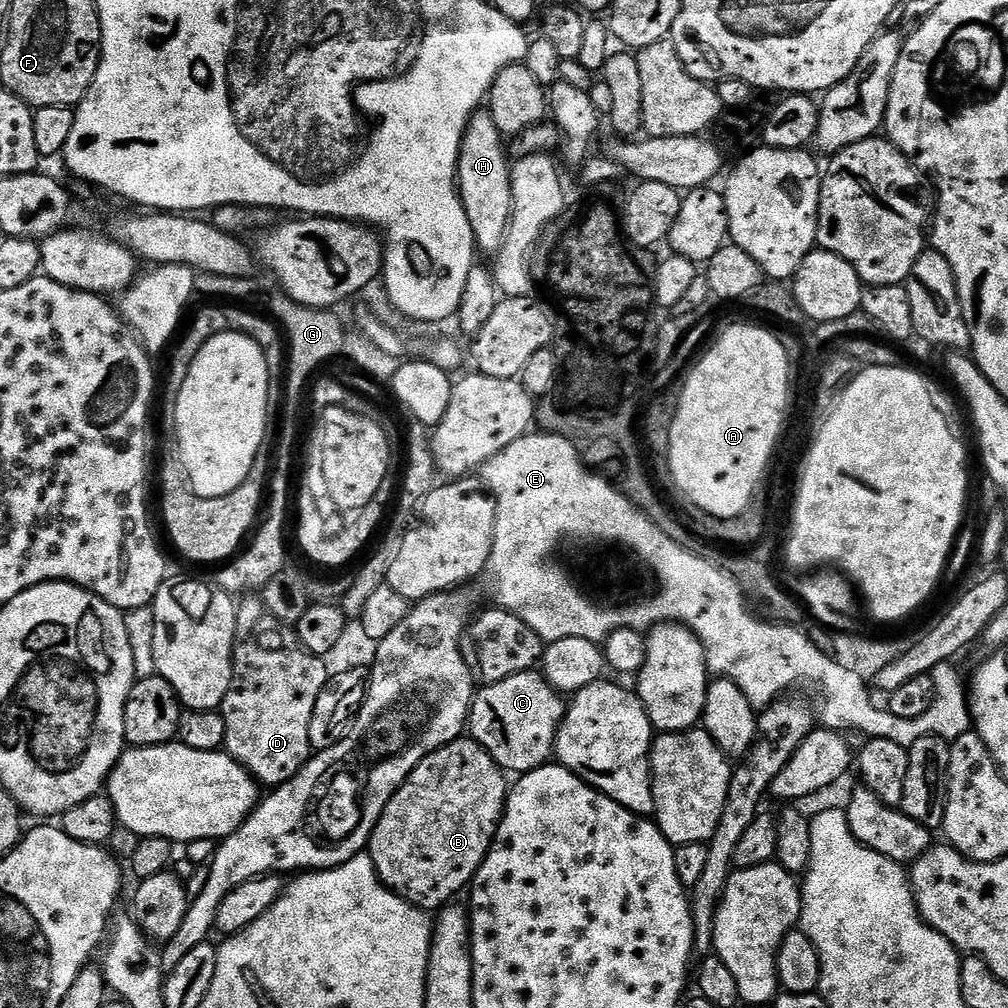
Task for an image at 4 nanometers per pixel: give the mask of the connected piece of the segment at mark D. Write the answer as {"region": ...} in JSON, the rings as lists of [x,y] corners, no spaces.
{"region":[[[248,594],[237,603],[236,606],[236,644],[232,648],[232,685],[226,694],[226,698],[221,702],[219,712],[224,716],[226,722],[226,738],[224,739],[224,748],[228,755],[234,757],[238,763],[250,773],[252,779],[257,785],[274,789],[280,784],[284,784],[290,778],[294,778],[302,770],[302,766],[307,764],[313,755],[314,749],[310,742],[310,718],[314,714],[314,706],[318,702],[318,694],[322,694],[322,690],[326,686],[330,669],[327,668],[325,661],[321,657],[316,656],[312,652],[307,652],[300,644],[300,640],[296,637],[295,631],[289,625],[283,624],[278,618],[274,618],[271,610],[265,606],[261,597],[256,594]]]}

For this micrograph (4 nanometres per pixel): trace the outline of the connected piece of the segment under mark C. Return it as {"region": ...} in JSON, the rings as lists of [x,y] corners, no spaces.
{"region":[[[539,671],[519,672],[510,678],[502,678],[502,682],[484,684],[477,691],[472,697],[472,709],[468,711],[466,728],[471,739],[477,740],[505,773],[523,774],[532,772],[553,759],[556,731],[560,729],[560,723],[564,721],[565,711],[565,697],[554,691]]]}

